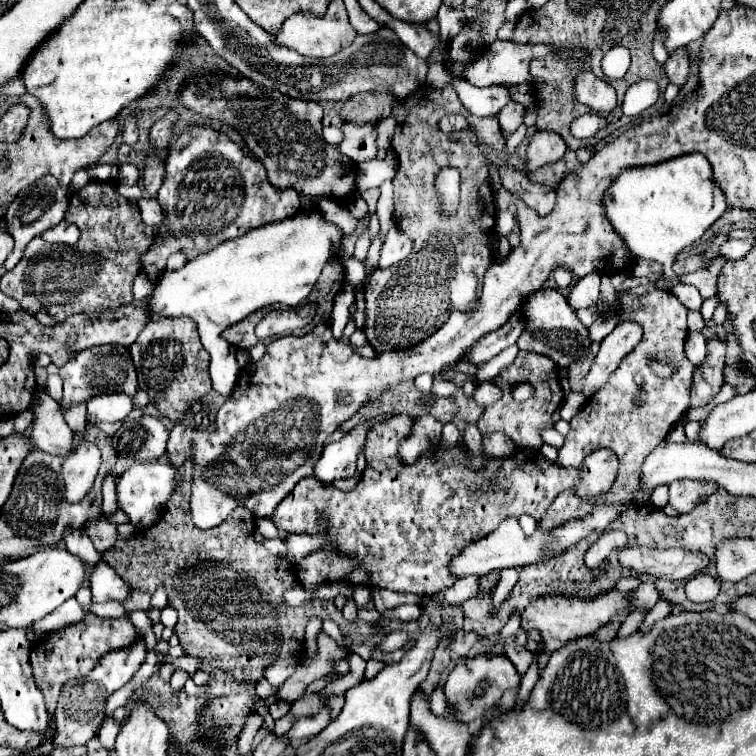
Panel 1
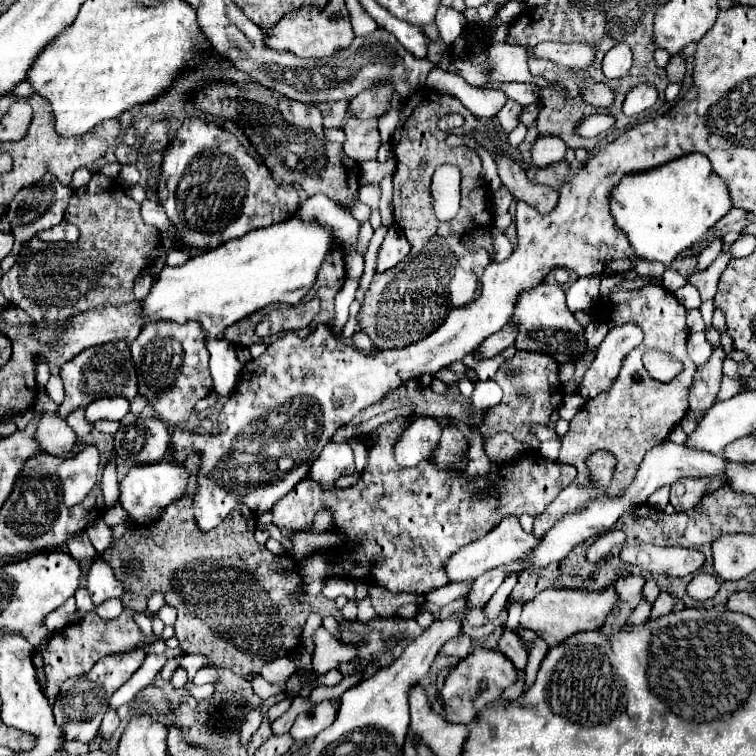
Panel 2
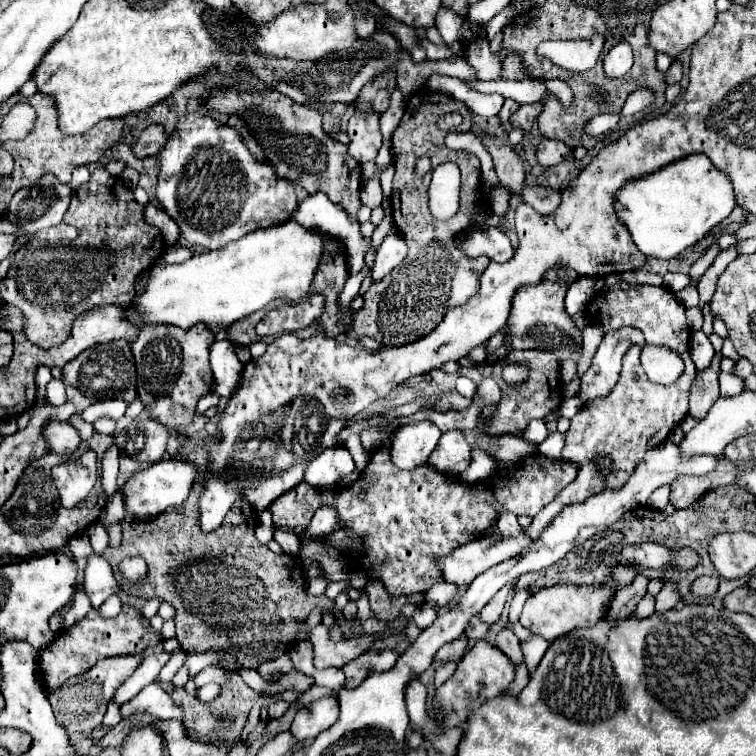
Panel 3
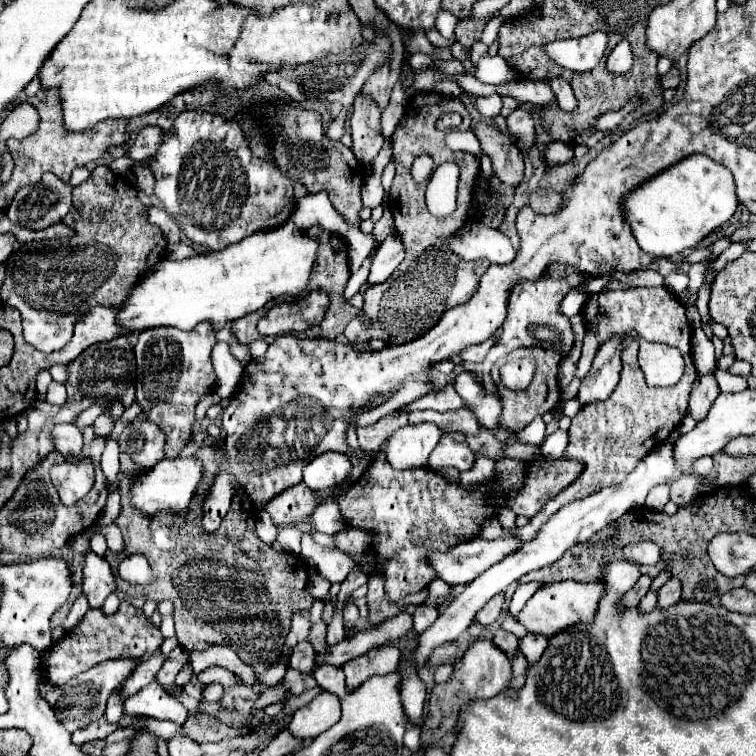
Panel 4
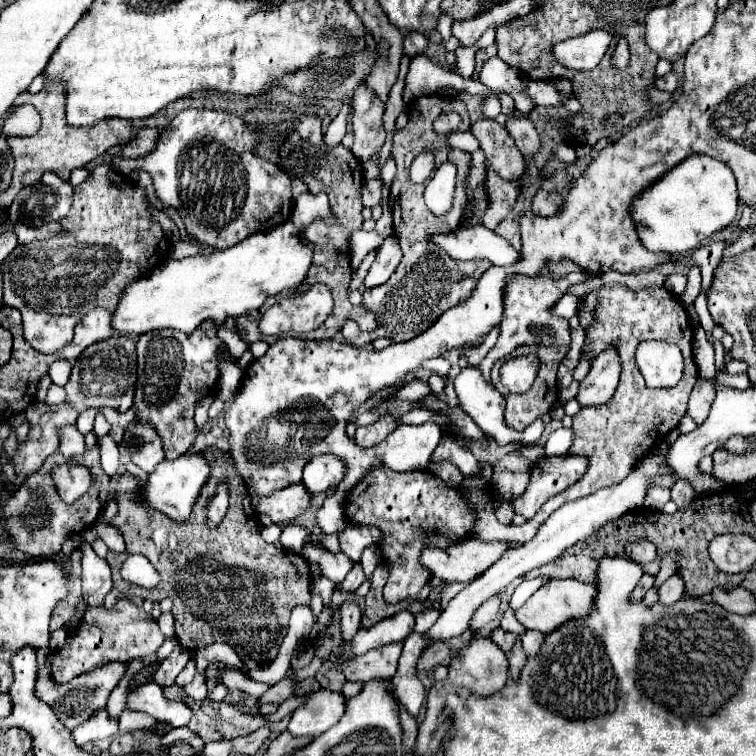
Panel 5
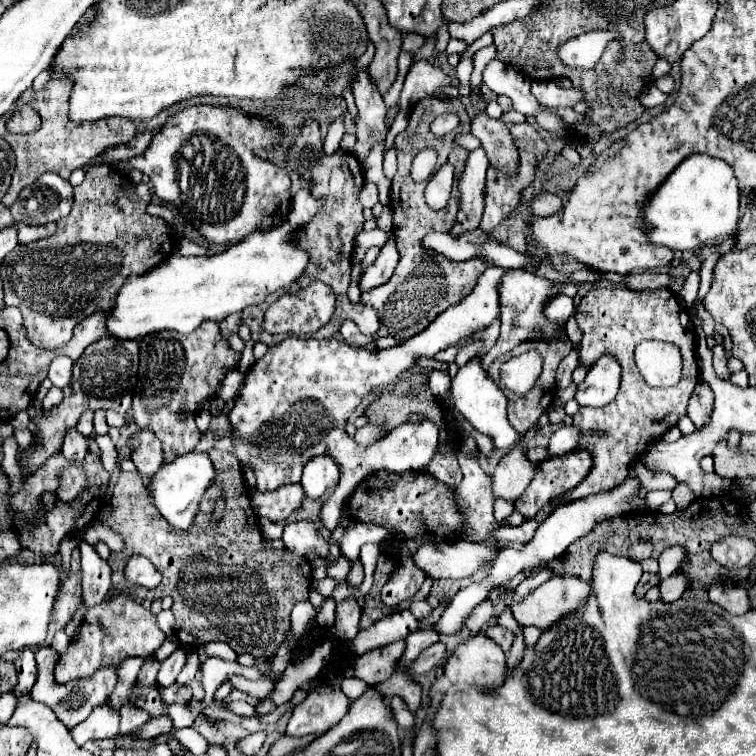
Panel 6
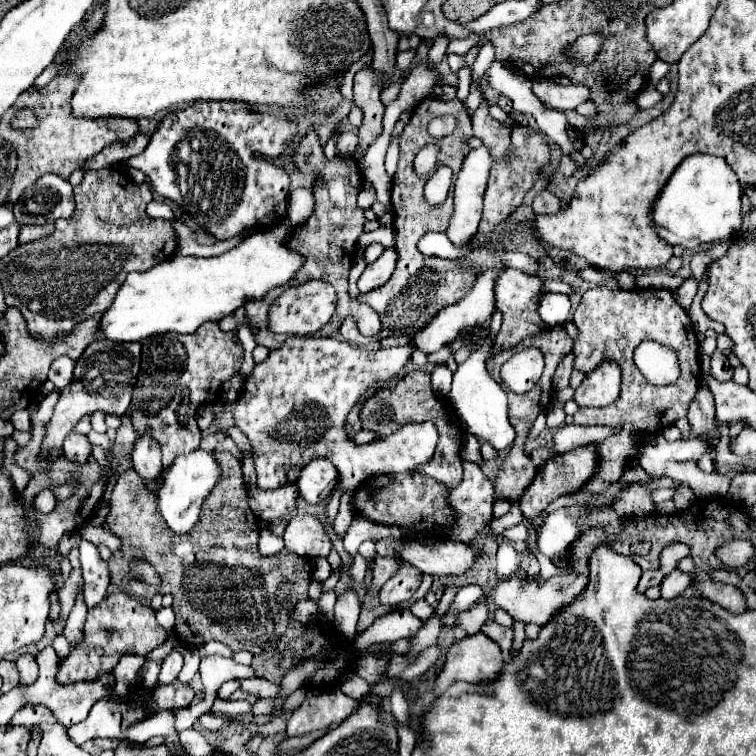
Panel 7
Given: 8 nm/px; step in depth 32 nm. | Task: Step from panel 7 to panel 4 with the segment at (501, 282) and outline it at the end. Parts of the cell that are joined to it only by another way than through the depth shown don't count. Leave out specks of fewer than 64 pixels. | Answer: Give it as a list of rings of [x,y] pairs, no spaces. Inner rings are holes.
[[[574,272],[560,280],[554,280],[550,276],[542,276],[540,280],[520,280],[510,288],[508,294],[508,310],[506,310],[506,320],[500,328],[498,342],[494,348],[488,352],[486,360],[480,366],[480,374],[488,374],[492,364],[498,362],[500,358],[508,356],[516,348],[532,348],[532,346],[542,346],[542,348],[562,348],[568,352],[572,348],[572,326],[566,316],[560,316],[556,308],[560,306],[560,300],[568,294],[570,288],[577,286],[585,279],[580,272]]]

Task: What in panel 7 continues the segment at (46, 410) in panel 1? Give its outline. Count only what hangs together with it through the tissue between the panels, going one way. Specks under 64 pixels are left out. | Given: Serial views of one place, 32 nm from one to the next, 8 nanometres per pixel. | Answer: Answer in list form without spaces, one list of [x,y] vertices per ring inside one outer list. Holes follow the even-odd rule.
[[[70,432],[64,442],[64,456],[70,462],[78,462],[78,464],[88,462],[92,458],[92,446],[90,446],[88,438],[84,434]]]

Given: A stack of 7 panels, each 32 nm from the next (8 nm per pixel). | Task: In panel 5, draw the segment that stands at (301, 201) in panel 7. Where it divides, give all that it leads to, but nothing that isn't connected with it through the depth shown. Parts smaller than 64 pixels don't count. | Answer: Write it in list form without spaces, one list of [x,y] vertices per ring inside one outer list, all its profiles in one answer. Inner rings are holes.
[[[302,192],[298,198],[294,198],[290,222],[296,230],[306,228],[318,216],[324,216],[328,220],[328,198],[324,198],[322,194],[314,196],[310,192]]]

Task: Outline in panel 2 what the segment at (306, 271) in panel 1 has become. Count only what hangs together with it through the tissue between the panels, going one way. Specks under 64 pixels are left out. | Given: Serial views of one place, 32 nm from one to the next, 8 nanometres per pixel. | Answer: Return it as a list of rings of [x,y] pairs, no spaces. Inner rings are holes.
[[[298,218],[258,228],[240,240],[230,240],[216,250],[192,256],[182,266],[164,266],[160,272],[154,272],[150,292],[142,300],[142,316],[148,322],[200,322],[208,336],[206,346],[210,352],[214,392],[230,396],[238,384],[242,364],[236,358],[236,346],[218,342],[216,336],[234,322],[272,302],[300,302],[310,292],[316,272],[320,270],[320,262],[324,262],[328,248],[334,244],[338,244],[338,238],[332,230],[322,228],[316,222],[306,224]]]

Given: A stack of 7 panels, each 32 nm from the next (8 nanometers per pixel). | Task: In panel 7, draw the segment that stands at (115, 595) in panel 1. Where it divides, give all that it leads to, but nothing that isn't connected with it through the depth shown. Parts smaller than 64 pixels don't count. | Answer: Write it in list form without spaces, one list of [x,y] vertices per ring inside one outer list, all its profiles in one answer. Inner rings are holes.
[[[80,540],[80,564],[84,574],[84,600],[88,608],[94,608],[98,602],[104,600],[106,590],[110,586],[110,572],[108,564],[100,558],[98,548],[88,542]]]

